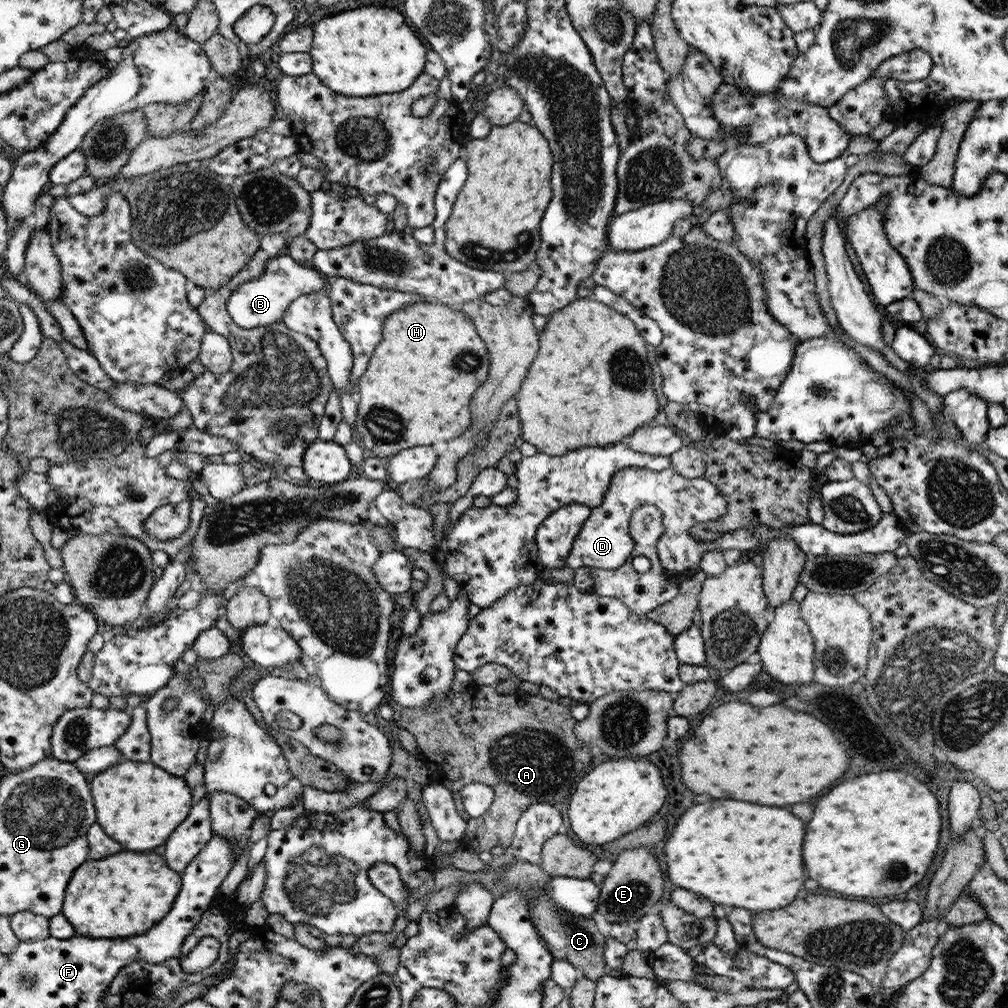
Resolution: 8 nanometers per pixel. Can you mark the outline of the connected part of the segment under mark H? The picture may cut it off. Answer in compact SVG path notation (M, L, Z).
M439 301L410 304L406 308L402 308L402 310L396 310L396 312L385 318L382 326L382 340L378 342L375 352L376 358L372 358L372 366L368 366L368 374L364 374L364 382L362 380L358 382L360 384L360 402L357 402L355 430L360 434L362 442L364 442L363 447L367 455L387 460L405 448L430 446L437 442L448 442L448 440L463 436L469 431L473 424L473 413L470 411L470 402L472 402L472 396L475 396L474 392L488 378L490 356L486 350L486 343L484 343L484 340L482 340L482 337L480 337L476 330L474 321L466 313L455 311Z

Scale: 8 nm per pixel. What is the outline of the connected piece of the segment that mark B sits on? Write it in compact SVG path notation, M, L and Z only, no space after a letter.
M288 254L277 255L267 262L262 276L240 284L229 296L226 305L230 318L245 329L270 329L282 321L284 312L299 296L312 292L327 292L328 276L313 266L300 265Z

